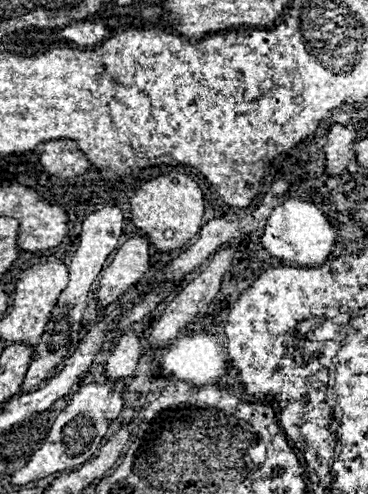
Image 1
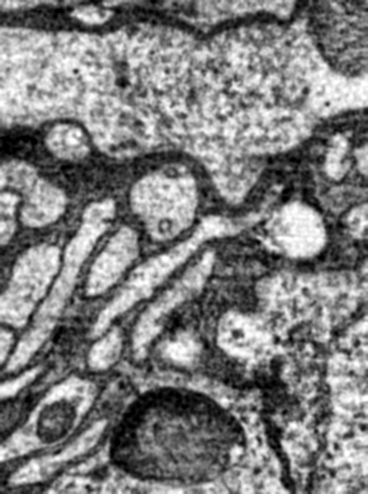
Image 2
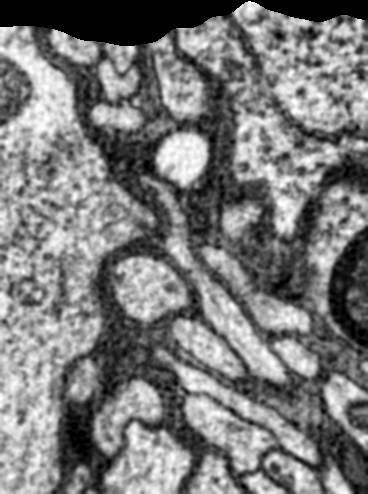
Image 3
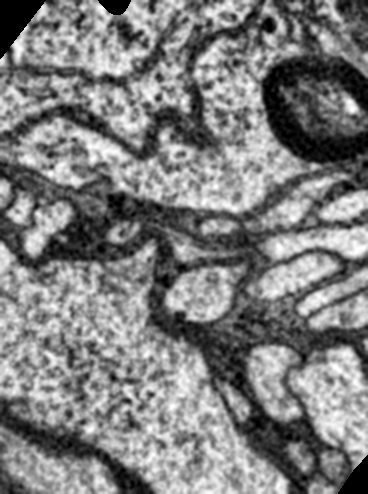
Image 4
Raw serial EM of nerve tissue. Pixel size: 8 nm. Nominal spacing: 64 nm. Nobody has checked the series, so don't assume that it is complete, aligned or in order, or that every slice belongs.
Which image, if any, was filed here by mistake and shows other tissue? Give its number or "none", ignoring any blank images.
none

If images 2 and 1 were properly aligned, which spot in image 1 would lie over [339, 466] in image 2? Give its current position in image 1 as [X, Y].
[361, 464]

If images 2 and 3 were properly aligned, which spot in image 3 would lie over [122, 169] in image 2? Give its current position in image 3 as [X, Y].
[110, 327]

